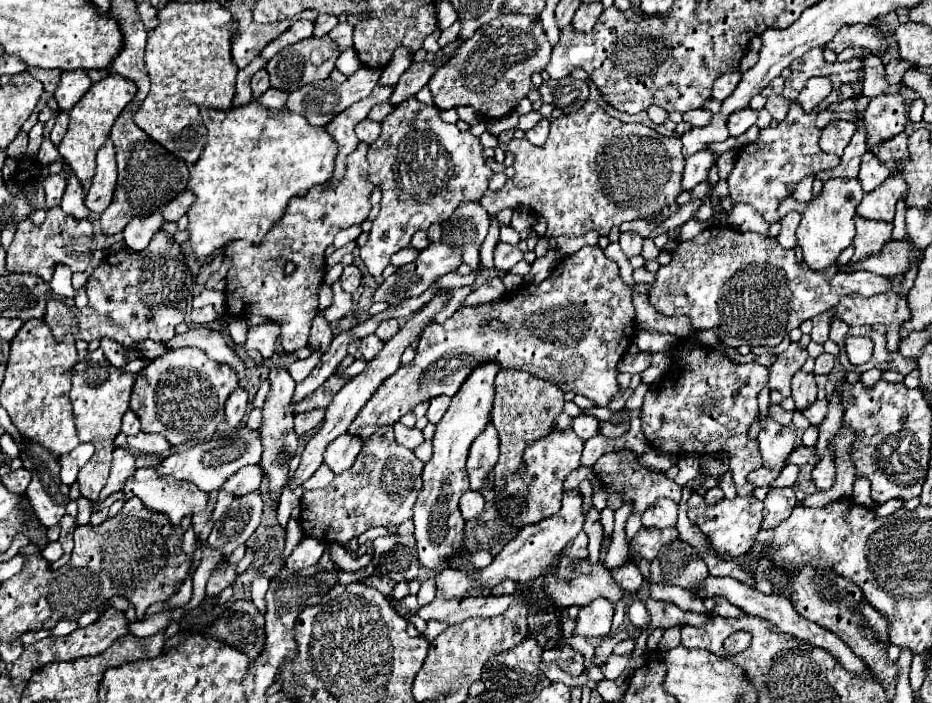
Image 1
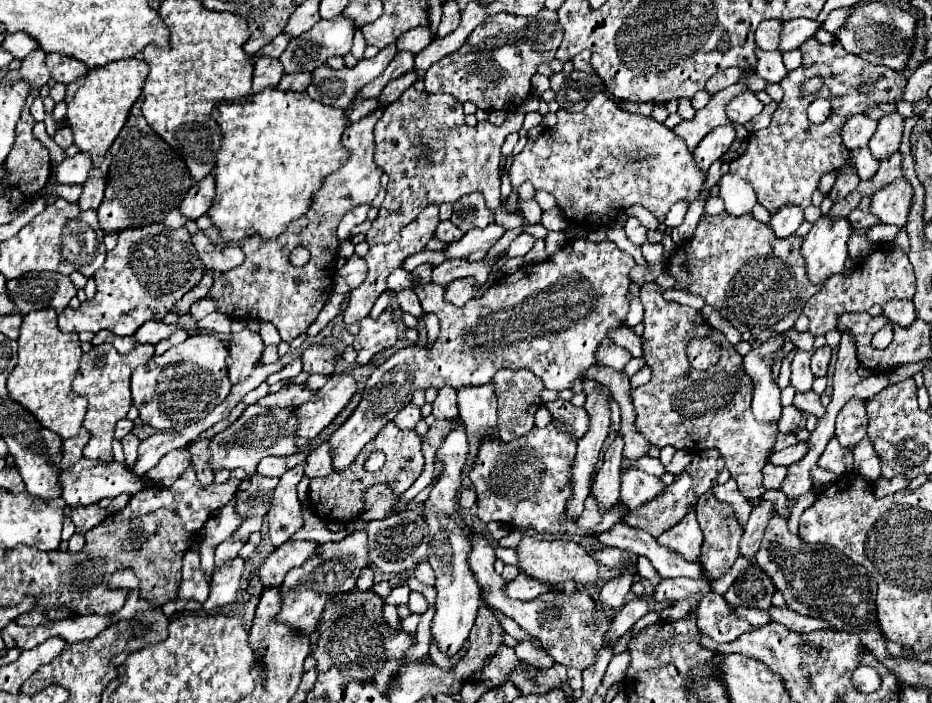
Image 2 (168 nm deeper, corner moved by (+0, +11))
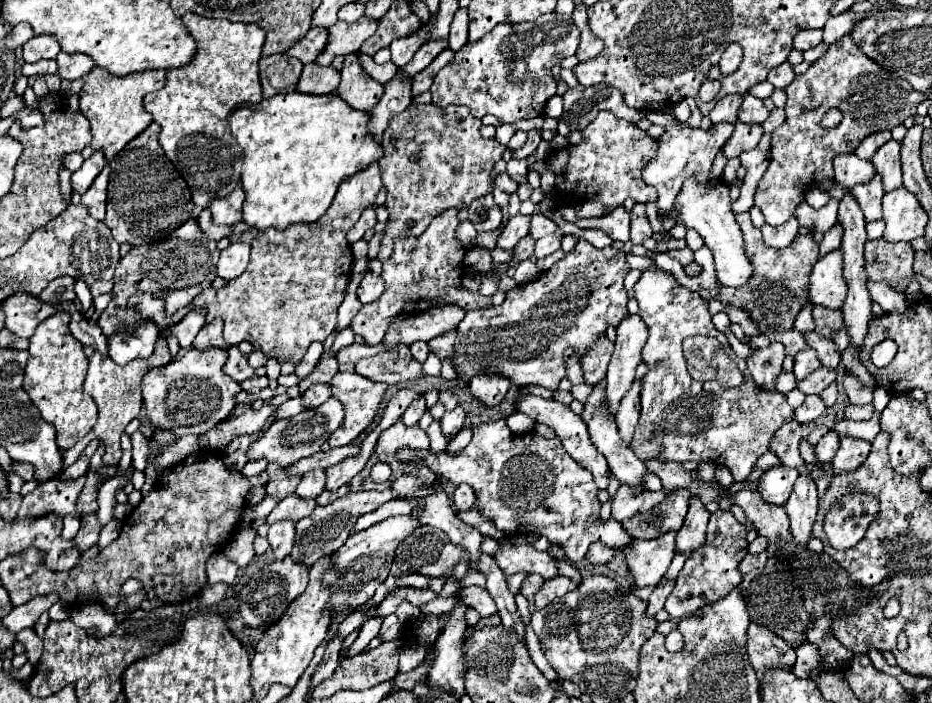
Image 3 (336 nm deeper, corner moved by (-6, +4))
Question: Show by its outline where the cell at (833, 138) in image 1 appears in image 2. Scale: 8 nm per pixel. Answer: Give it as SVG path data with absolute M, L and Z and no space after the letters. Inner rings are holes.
M851 115L851 119L847 119L847 123L843 125L843 131L841 131L843 145L851 151L857 147L865 147L875 133L875 125L877 125L877 121L867 119L865 115Z

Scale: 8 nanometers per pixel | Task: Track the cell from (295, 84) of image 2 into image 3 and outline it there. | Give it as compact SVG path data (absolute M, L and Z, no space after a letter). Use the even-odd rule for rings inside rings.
M305 64L297 90L305 94L331 94L337 90L341 74L333 66Z

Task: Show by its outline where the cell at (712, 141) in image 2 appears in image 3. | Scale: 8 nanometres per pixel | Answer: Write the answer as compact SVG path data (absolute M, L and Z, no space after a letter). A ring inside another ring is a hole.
M737 122L731 138L723 146L723 154L727 158L735 158L735 156L739 156L745 150L755 148L759 144L761 136L763 136L761 124L741 124L741 122Z

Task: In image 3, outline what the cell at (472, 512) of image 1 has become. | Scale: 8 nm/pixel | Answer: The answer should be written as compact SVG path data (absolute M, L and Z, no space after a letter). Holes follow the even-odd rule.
M459 484L453 492L453 504L457 510L469 510L475 506L475 492L469 484Z

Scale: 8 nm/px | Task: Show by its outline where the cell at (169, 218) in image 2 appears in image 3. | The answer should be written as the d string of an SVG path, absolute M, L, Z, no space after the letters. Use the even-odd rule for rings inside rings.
M203 210L203 212L201 212L201 216L199 216L199 226L201 226L201 230L203 230L211 240L229 238L229 236L233 234L233 228L231 228L231 226L217 226L217 224L211 220L209 210Z

